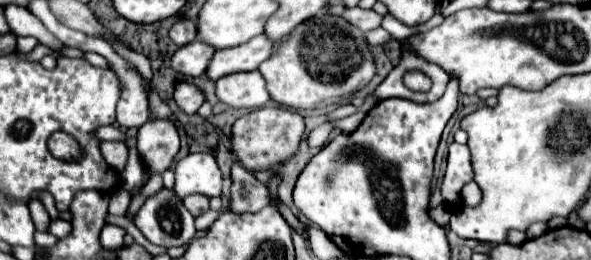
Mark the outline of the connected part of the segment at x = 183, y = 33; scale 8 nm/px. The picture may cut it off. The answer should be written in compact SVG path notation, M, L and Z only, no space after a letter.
M178 19L172 29L170 29L170 39L176 43L176 45L186 45L190 41L196 39L196 23L190 21L190 19Z

